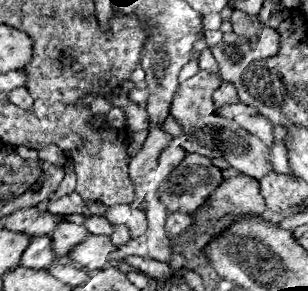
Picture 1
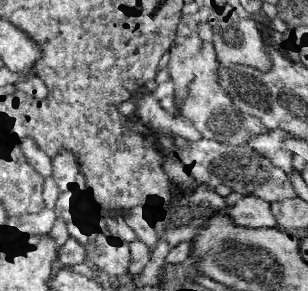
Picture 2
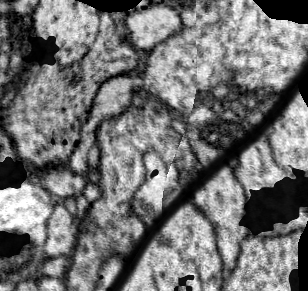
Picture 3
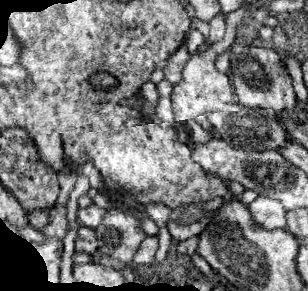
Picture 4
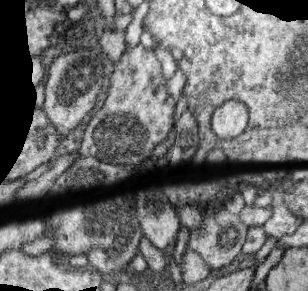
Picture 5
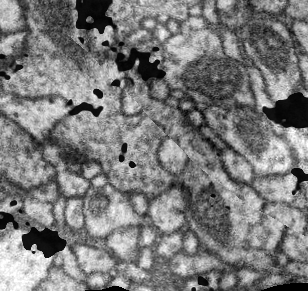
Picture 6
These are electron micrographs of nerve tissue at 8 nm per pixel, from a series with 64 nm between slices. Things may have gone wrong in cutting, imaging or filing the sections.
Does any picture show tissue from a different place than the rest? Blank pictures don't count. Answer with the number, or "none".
3

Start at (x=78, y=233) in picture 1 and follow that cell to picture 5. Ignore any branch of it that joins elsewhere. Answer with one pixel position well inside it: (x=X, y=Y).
(x=249, y=217)

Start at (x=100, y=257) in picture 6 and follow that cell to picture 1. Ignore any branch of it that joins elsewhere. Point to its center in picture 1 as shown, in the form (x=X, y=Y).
(x=22, y=285)

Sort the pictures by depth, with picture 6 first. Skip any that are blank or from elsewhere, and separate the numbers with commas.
6, 5, 4, 2, 1

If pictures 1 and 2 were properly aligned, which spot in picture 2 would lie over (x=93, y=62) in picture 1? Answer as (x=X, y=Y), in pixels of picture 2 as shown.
(x=116, y=57)

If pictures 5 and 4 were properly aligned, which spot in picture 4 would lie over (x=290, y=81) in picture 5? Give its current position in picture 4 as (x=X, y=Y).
(x=48, y=47)

